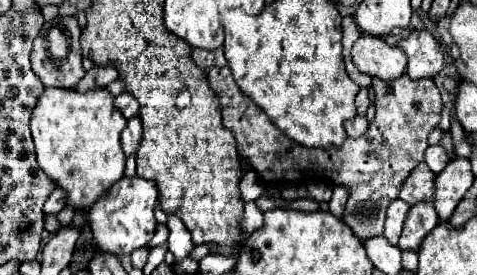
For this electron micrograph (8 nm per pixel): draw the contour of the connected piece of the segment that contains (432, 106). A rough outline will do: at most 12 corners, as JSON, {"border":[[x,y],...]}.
{"border":[[207,69],[223,125],[267,187],[329,179],[343,221],[383,235],[443,103],[433,79],[373,79],[375,119],[341,149],[287,139]]}

